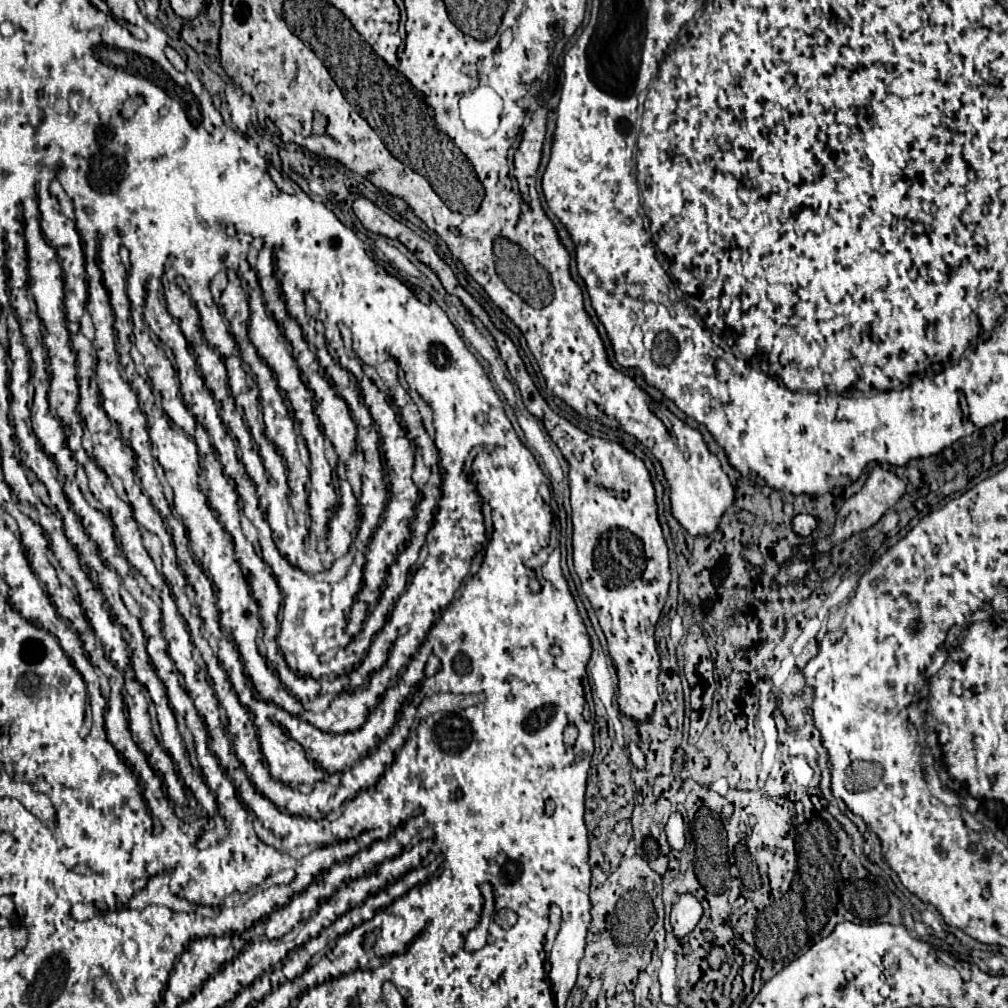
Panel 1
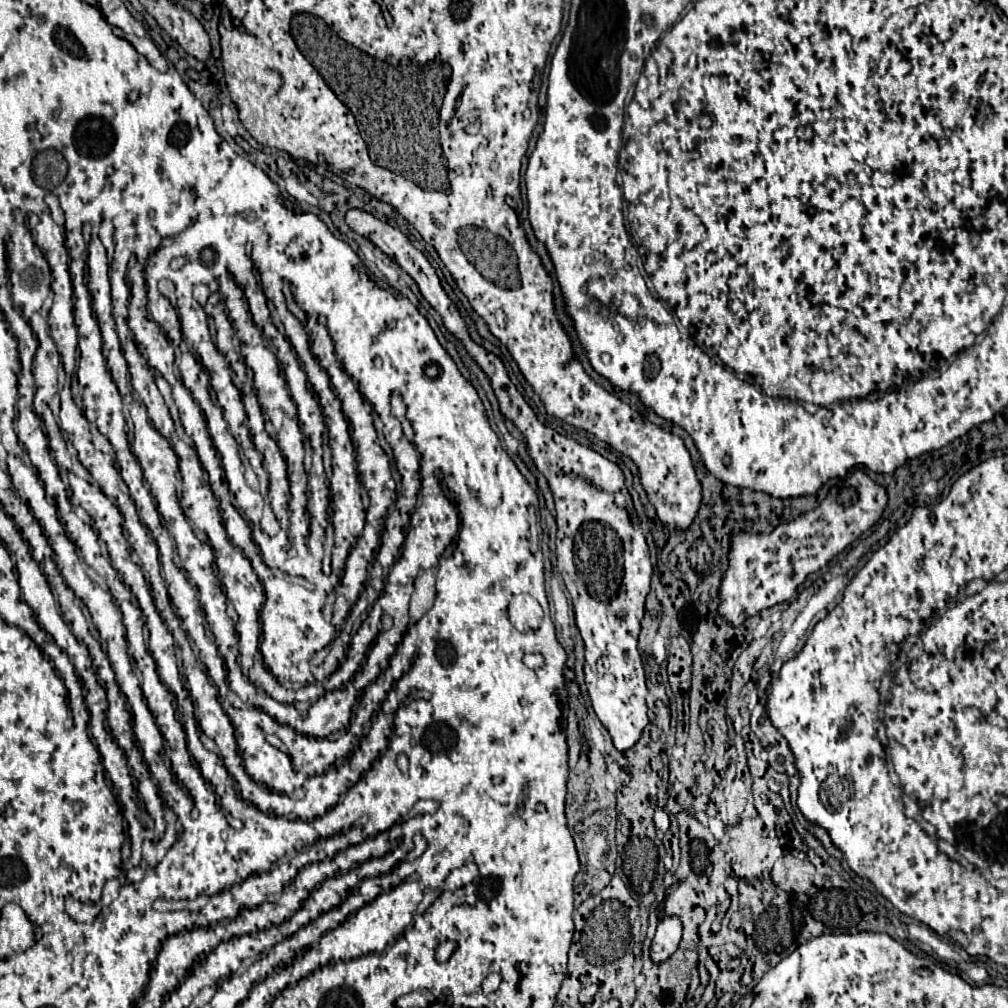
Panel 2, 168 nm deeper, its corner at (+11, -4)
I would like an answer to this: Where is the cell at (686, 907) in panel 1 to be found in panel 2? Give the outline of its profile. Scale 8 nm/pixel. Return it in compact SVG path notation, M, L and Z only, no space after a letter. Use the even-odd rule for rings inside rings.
M665 917L657 925L657 933L653 937L649 955L655 965L667 961L679 947L681 941L681 921L677 917Z

